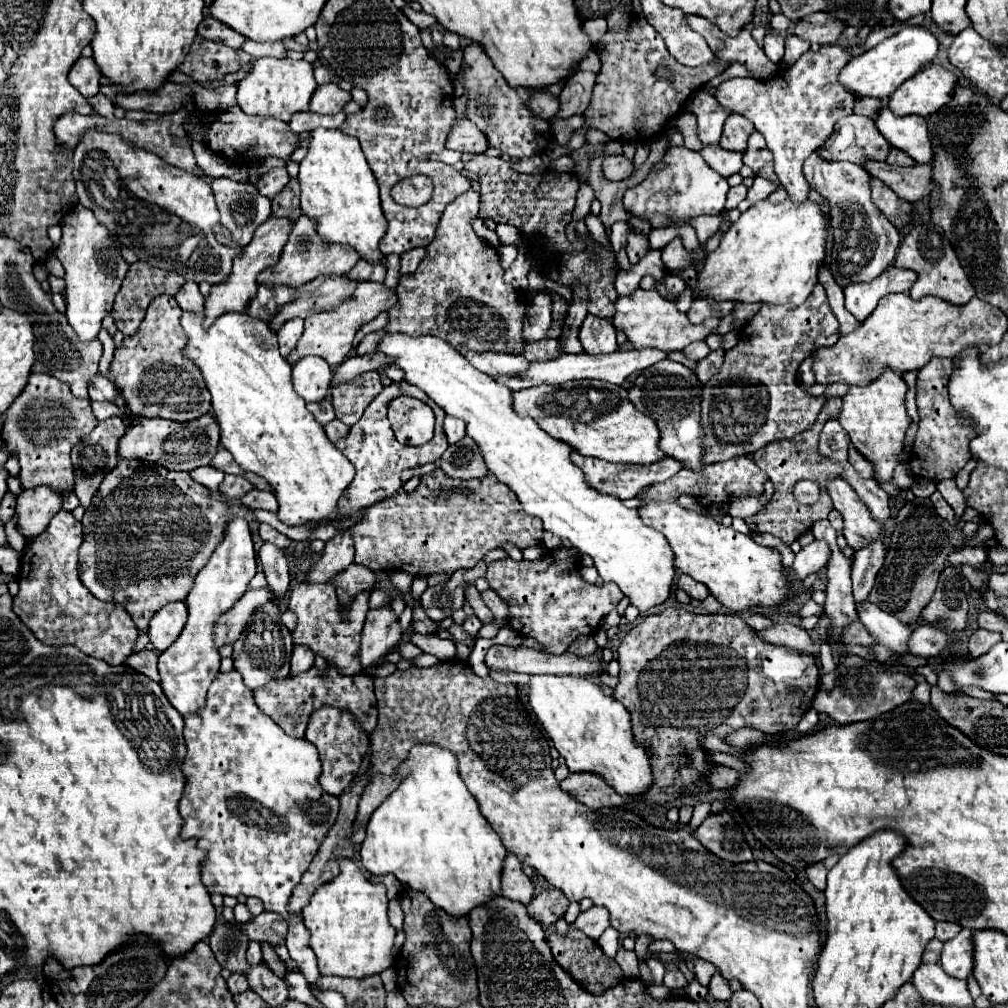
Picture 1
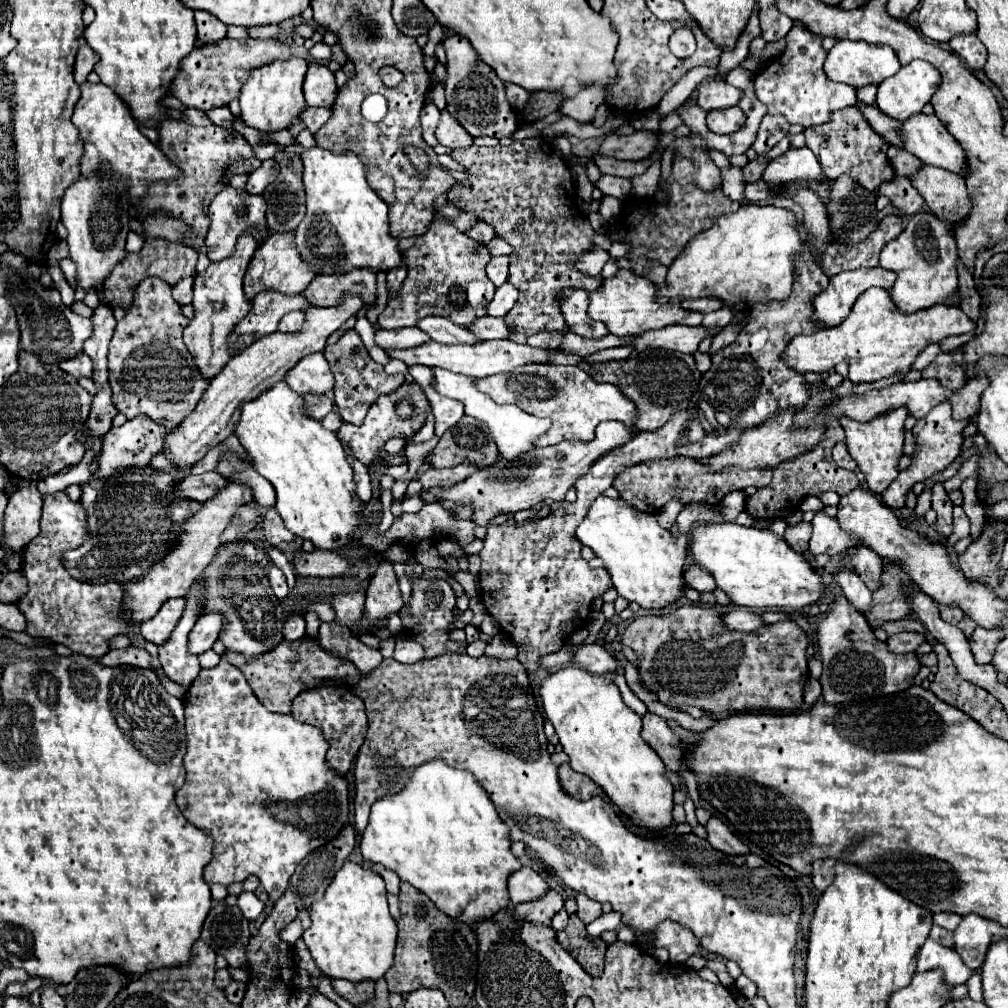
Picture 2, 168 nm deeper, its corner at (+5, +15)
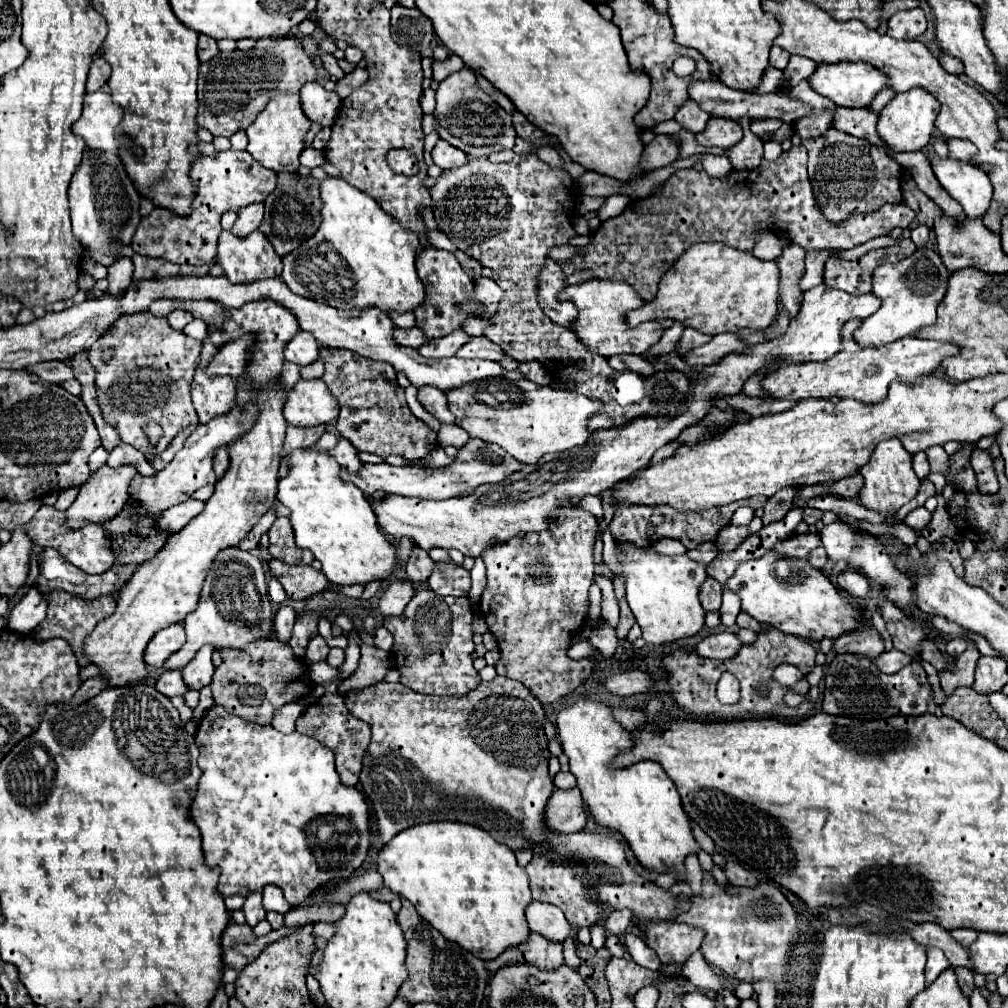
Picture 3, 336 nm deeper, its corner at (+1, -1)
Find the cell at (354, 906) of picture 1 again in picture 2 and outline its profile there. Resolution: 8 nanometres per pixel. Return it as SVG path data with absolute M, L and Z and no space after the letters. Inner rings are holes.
M346 862L332 878L324 896L314 902L308 912L312 924L302 938L324 976L350 982L378 980L392 966L396 922L388 912L384 880L380 880L376 872Z

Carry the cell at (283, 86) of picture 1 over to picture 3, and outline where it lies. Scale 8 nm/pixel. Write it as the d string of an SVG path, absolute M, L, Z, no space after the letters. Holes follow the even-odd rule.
M278 94L274 100L268 102L268 106L258 114L256 122L246 130L250 142L246 150L258 160L264 168L274 170L274 172L298 172L300 168L300 152L306 148L304 138L306 132L310 130L310 120L302 112L300 106L300 96L298 94Z

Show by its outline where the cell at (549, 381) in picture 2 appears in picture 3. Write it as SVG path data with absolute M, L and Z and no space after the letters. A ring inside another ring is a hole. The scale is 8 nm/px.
M492 380L490 386L472 384L472 388L454 388L446 392L448 410L456 416L456 424L464 428L472 438L480 438L484 442L496 442L502 446L510 456L514 456L522 464L536 464L548 452L564 452L576 446L586 444L588 432L588 418L602 408L602 402L590 400L578 392L564 392L554 390L550 386L538 386L528 380Z

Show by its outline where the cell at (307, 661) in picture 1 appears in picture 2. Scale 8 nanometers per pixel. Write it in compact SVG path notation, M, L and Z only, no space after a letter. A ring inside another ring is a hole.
M294 614L286 620L284 624L284 638L288 642L296 642L296 640L302 640L306 636L306 622L304 622L304 616L300 614Z

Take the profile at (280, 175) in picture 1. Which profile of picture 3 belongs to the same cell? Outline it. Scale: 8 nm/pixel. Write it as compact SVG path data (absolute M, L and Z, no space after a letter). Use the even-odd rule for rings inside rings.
M250 204L246 208L240 208L238 218L232 226L232 232L236 232L236 236L244 238L250 232L258 230L260 222L262 222L262 214L264 214L264 204Z

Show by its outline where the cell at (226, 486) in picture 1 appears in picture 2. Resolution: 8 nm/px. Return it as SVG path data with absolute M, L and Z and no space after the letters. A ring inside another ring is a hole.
M216 470L198 474L198 476L196 476L196 474L188 474L186 478L182 478L182 480L176 484L176 496L206 502L206 500L210 500L216 492L220 492L226 484L228 484L228 480L226 480L220 472L216 472Z

